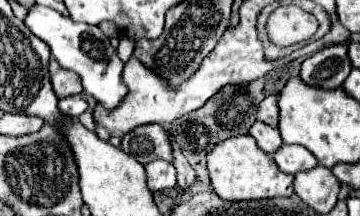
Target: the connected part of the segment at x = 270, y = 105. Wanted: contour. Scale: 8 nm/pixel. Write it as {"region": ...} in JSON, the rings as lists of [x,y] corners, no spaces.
{"region":[[[269,95],[261,101],[259,105],[259,111],[257,111],[257,119],[271,125],[271,127],[277,127],[277,121],[279,121],[279,107],[277,107],[277,95]]]}

